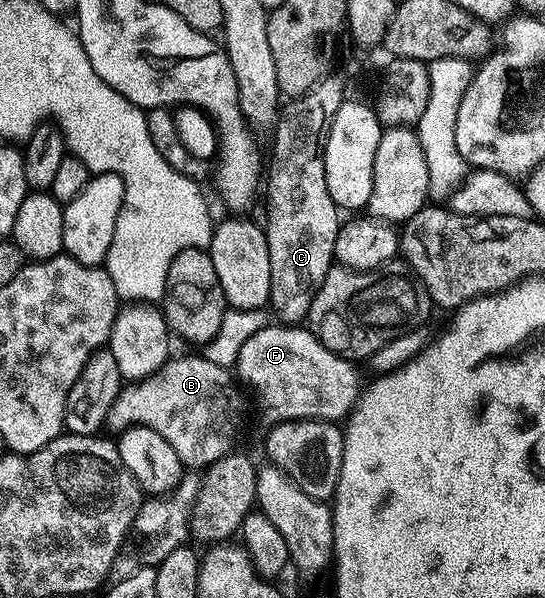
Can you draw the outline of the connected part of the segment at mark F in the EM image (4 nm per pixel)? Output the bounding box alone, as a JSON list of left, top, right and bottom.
[235,326,359,426]

